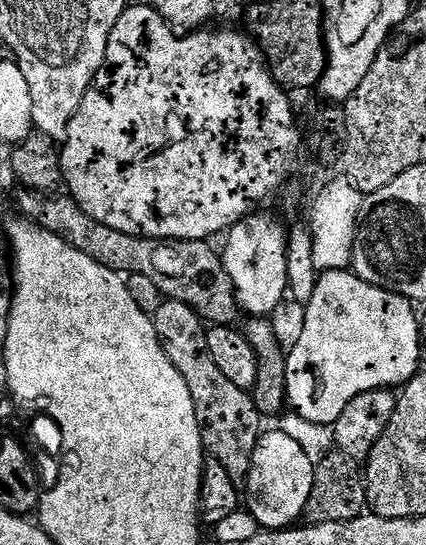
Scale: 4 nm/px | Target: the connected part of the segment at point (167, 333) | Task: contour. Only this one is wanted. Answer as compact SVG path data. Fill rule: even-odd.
M163 300L160 311L152 314L156 335L160 339L160 347L172 359L176 371L184 375L184 383L188 383L188 391L192 391L192 403L196 407L196 419L200 423L203 450L209 460L220 463L228 475L232 475L235 483L245 483L252 471L253 451L257 441L264 432L263 414L258 412L253 396L247 390L236 387L229 381L220 367L208 355L206 342L207 326L202 317L179 301Z

